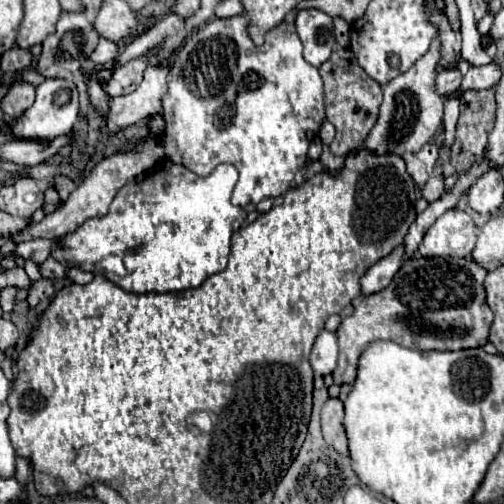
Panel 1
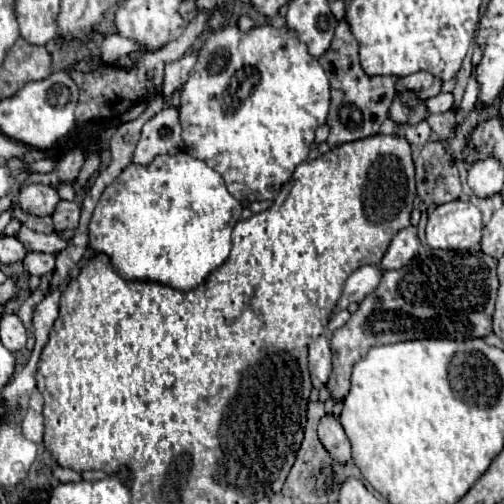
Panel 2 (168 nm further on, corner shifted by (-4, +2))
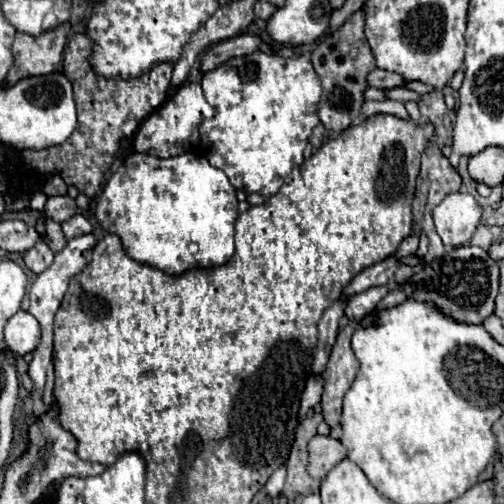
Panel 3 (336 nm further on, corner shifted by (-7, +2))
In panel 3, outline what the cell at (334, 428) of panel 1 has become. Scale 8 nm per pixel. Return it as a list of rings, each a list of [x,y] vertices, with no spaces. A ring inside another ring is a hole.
[[[314,436],[308,442],[308,474],[314,480],[322,480],[342,458],[346,458],[344,446],[330,436]]]

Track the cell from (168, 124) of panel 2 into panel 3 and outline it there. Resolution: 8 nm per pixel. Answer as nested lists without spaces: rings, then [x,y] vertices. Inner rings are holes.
[[[200,82],[180,86],[156,112],[152,112],[138,128],[140,134],[140,152],[156,154],[158,158],[172,158],[186,152],[196,152],[200,146],[198,128],[204,120],[212,118],[216,110],[206,102]]]

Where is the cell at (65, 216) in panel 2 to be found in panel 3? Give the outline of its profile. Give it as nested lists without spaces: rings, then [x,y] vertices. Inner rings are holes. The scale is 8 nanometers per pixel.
[[[76,214],[72,220],[68,220],[68,222],[62,224],[62,230],[64,230],[66,238],[72,238],[72,236],[82,236],[82,234],[92,233],[93,225],[82,214]]]

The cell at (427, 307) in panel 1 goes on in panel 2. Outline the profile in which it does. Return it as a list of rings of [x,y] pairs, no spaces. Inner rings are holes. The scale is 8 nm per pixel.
[[[427,250],[407,266],[389,270],[381,278],[377,292],[367,296],[355,314],[331,336],[333,372],[327,388],[331,398],[341,400],[349,392],[351,368],[369,348],[405,340],[447,338],[469,340],[491,334],[491,316],[497,298],[497,262],[481,250]]]

